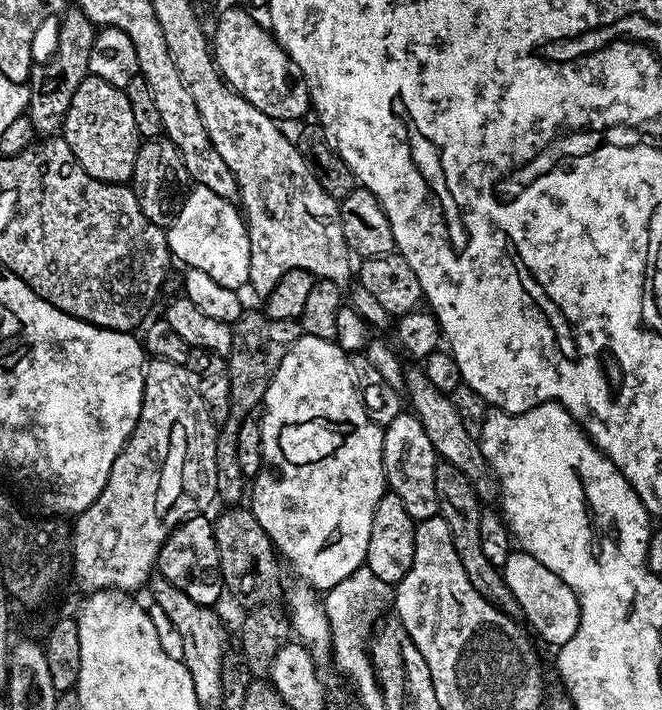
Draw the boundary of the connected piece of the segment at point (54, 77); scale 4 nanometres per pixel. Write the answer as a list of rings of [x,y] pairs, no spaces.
[[[69,8],[69,12],[60,20],[60,29],[56,32],[56,49],[53,50],[52,57],[41,68],[40,65],[33,67],[30,73],[30,102],[26,116],[32,123],[33,133],[36,134],[56,134],[63,129],[68,100],[74,90],[78,90],[81,82],[90,75],[88,59],[97,29],[79,8]]]

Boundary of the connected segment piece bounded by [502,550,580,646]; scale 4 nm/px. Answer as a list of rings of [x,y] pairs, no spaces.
[[[514,550],[510,558],[506,558],[502,575],[510,594],[520,607],[519,615],[528,619],[528,624],[545,640],[548,644],[559,646],[570,642],[574,638],[574,630],[578,630],[580,621],[580,607],[578,598],[554,570],[546,570],[538,558],[531,556],[529,552],[523,550]]]

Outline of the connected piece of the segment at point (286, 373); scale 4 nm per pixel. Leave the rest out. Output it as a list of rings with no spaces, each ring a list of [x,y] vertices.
[[[301,334],[298,342],[285,357],[274,373],[269,388],[265,392],[262,403],[262,411],[259,413],[260,425],[262,426],[262,454],[264,466],[250,484],[250,509],[254,518],[269,535],[277,553],[285,561],[292,563],[292,568],[299,579],[311,584],[317,590],[330,589],[343,579],[350,577],[356,570],[366,564],[368,559],[368,547],[370,546],[370,526],[374,522],[374,510],[378,502],[383,498],[386,491],[384,478],[384,463],[382,462],[382,442],[384,441],[384,428],[375,424],[364,409],[360,400],[360,392],[356,389],[356,382],[352,378],[352,366],[349,353],[344,352],[335,340],[323,340]]]

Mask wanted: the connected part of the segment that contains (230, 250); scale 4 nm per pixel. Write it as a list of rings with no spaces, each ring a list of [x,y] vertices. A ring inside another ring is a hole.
[[[199,186],[193,189],[185,195],[184,205],[166,230],[168,251],[184,266],[214,278],[218,286],[243,289],[250,274],[250,238],[241,209],[233,201],[214,194],[214,190]]]

